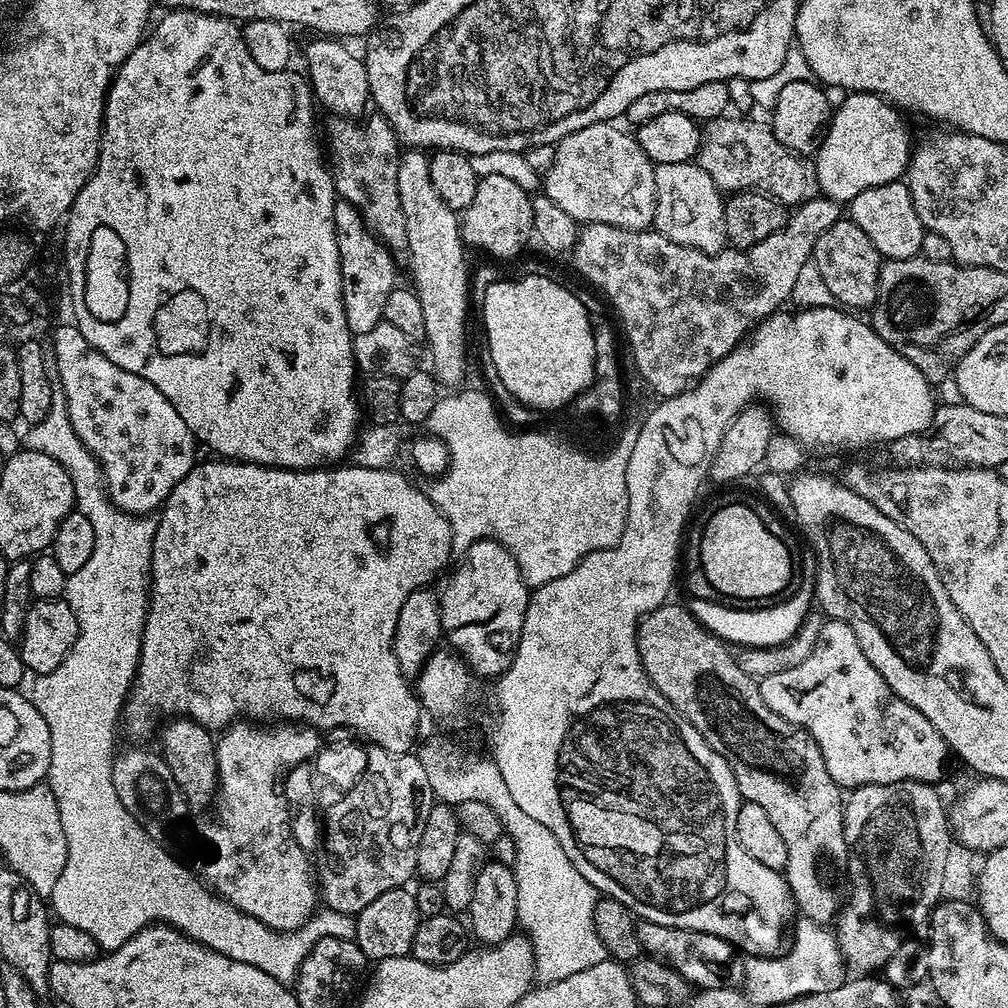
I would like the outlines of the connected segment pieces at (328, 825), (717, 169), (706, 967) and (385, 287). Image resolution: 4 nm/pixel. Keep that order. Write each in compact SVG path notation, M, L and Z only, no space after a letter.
M375 746L369 747L368 761L366 762L365 773L362 774L360 781L350 790L345 791L340 797L328 808L328 817L322 820L322 848L328 853L324 856L324 865L318 868L318 896L321 901L329 909L340 911L344 915L355 917L366 906L370 906L370 902L374 902L374 898L379 898L382 894L386 894L386 890L394 890L395 888L405 887L411 876L417 875L416 859L418 858L418 838L422 838L422 826L426 826L426 814L430 814L434 803L434 795L430 788L429 779L426 778L425 767L419 762L419 758L415 751L403 752L402 754L394 754L385 748Z
M754 118L707 121L702 132L698 163L714 178L721 193L767 192L785 206L799 206L821 195L815 163L807 155L782 146L772 133L771 123Z
M649 920L637 923L640 947L649 957L672 967L697 989L735 988L744 983L744 962L737 949L722 938L689 928L662 926Z
M337 199L334 206L334 230L338 238L338 262L342 270L342 302L346 322L353 336L366 334L384 318L386 297L398 287L396 260L391 248L378 239L366 226L362 214L350 202Z

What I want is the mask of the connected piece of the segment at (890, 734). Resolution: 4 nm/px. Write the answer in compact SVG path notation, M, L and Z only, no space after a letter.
M829 619L821 628L813 652L804 662L792 670L779 671L759 681L760 693L782 718L806 729L822 750L826 770L841 789L851 790L871 784L889 784L917 780L923 784L936 784L944 776L944 763L950 757L950 749L942 734L930 726L930 722L918 710L898 696L870 666L870 658L862 654L854 630L841 620Z

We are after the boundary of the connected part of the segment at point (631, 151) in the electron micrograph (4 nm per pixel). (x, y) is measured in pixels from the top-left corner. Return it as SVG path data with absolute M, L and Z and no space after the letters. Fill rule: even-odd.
M612 122L591 124L555 145L553 165L542 180L543 195L549 196L581 225L605 224L631 232L643 232L653 227L656 218L656 170L652 160L640 149L635 135L623 132Z

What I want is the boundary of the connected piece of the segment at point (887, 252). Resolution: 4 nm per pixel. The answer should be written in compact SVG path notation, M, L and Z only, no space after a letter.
M903 179L886 182L886 186L870 186L870 190L862 190L862 194L858 194L847 205L846 212L855 224L862 226L866 238L874 242L884 260L905 260L920 255L926 229Z

